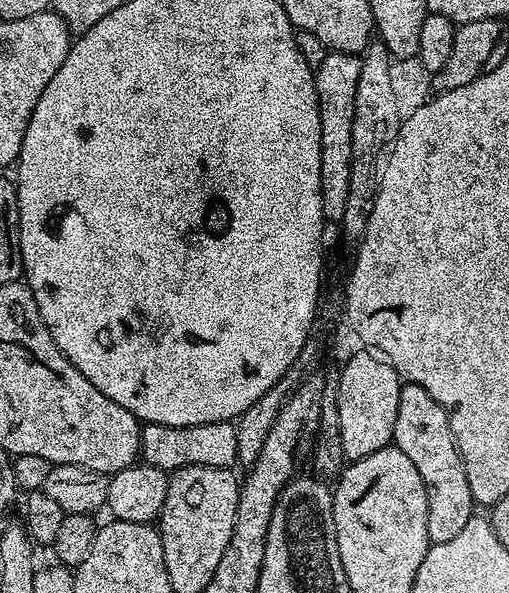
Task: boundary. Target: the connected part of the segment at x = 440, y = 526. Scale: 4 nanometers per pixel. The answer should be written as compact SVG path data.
M402 384L399 395L399 415L395 415L395 431L392 444L396 445L419 471L427 491L427 535L434 545L455 539L467 519L475 516L475 502L471 487L467 487L467 475L461 462L461 452L451 435L451 423L445 409L427 391L418 385Z

